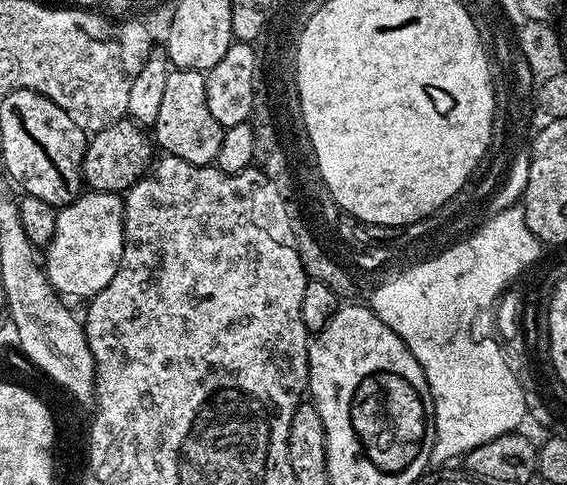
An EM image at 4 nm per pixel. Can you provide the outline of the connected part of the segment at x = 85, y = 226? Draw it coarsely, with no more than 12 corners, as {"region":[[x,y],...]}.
{"region":[[124,199],[59,207],[42,265],[57,294],[90,300],[118,272]]}

